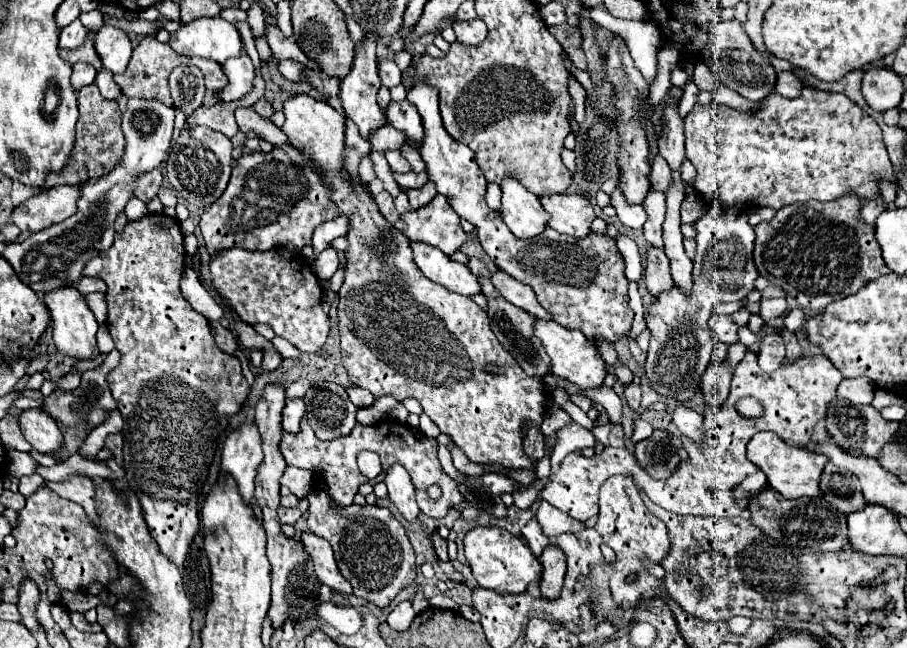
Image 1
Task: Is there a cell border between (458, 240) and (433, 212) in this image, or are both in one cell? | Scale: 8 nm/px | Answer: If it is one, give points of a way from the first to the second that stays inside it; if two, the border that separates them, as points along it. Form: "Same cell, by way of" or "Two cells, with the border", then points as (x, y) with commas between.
Same cell, by way of (457, 240)

